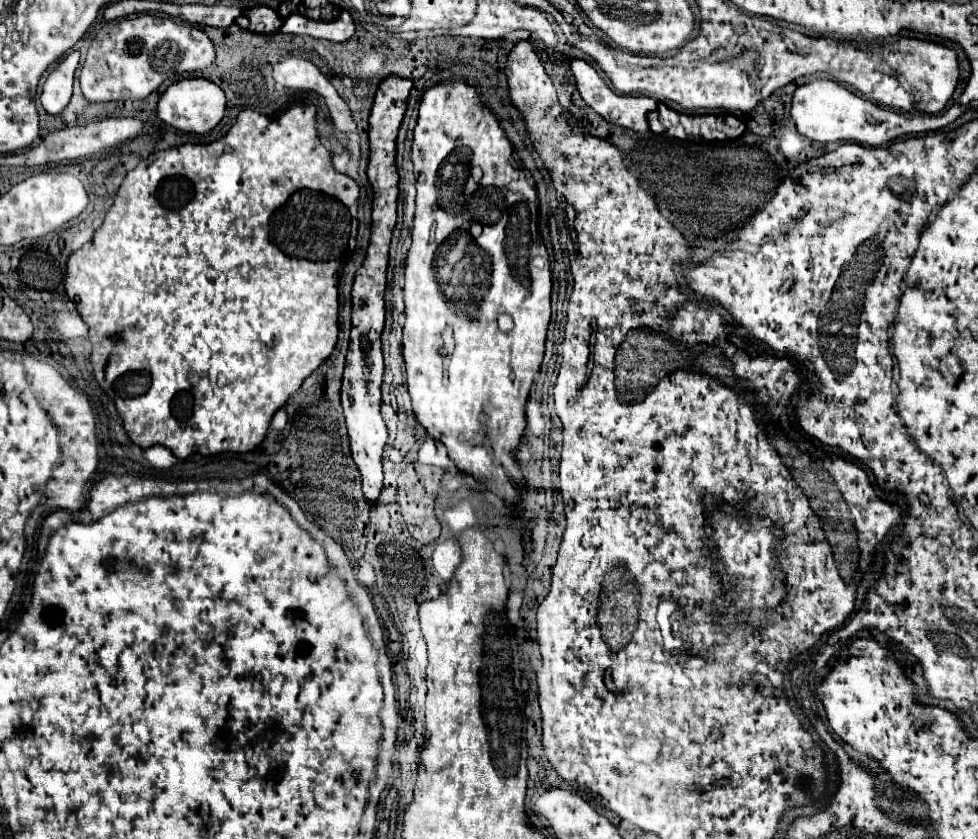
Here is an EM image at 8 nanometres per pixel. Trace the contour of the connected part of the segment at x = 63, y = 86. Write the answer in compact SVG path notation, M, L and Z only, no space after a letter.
M72 51L44 81L42 87L42 107L50 115L62 113L62 109L70 103L72 97L72 81L74 81L74 71L80 61L80 51Z

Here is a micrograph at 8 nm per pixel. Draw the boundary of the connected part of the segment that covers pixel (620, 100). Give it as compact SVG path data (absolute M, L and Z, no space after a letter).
M572 59L570 63L572 67L572 74L576 79L576 87L580 91L580 97L584 99L586 105L590 105L600 117L604 117L606 121L614 123L614 125L620 125L624 129L632 129L632 131L648 131L648 119L646 115L650 111L656 109L656 99L652 97L636 97L636 95L618 95L614 93L610 87L606 87L604 79L596 73L596 69L592 65L588 65L586 61L582 59Z

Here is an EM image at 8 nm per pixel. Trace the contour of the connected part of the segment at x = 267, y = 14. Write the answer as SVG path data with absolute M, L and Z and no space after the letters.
M256 5L246 9L238 21L236 21L242 29L248 29L252 33L276 33L280 31L284 19L270 7L264 5Z

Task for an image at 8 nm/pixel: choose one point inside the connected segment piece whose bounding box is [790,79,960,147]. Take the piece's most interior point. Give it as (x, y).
(822, 110)

